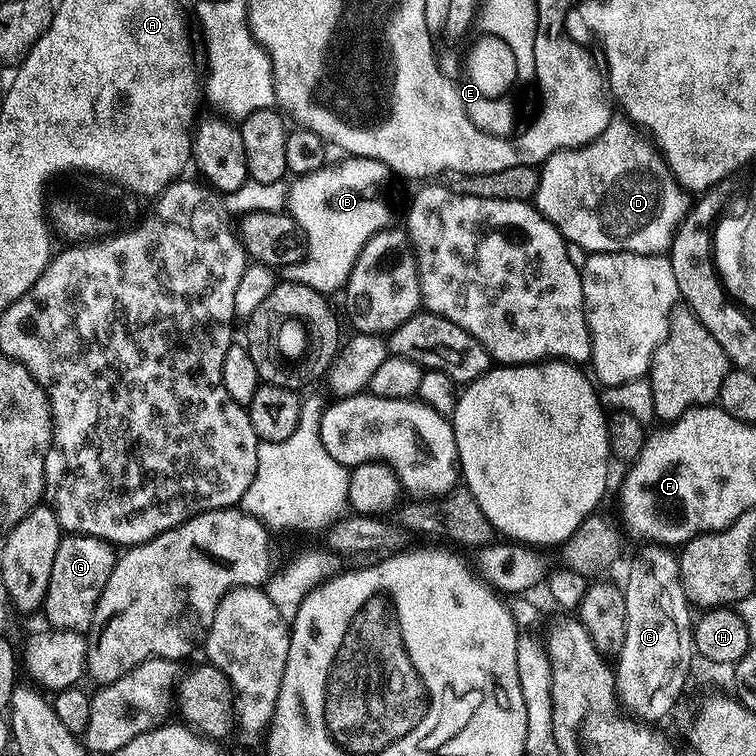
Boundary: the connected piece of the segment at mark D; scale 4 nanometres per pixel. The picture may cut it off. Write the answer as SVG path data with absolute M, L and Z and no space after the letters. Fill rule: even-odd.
M613 118L606 130L581 148L566 148L555 152L539 169L540 181L534 197L534 207L558 229L568 243L577 243L589 254L593 252L667 253L672 235L684 220L690 207L689 197L677 184L664 163L663 156L627 119Z

